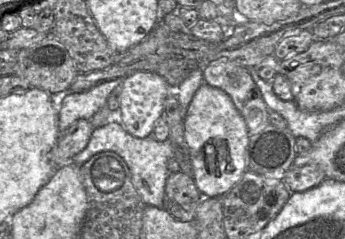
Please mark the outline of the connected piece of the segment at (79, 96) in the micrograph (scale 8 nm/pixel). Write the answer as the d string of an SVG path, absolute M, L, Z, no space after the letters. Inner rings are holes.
M123 79L102 82L79 93L69 92L64 97L58 113L58 129L62 133L78 119L90 120L97 111L107 106L107 99Z

